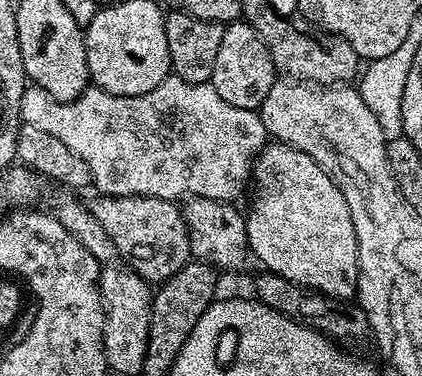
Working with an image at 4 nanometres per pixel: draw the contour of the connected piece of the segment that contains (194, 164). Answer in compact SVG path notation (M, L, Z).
M173 76L140 96L116 96L91 85L71 102L57 102L44 88L30 84L20 100L20 119L72 148L72 152L88 164L93 189L98 189L99 195L108 196L144 196L169 202L192 197L237 203L238 197L247 193L258 153L268 144L259 111L232 108L232 104L227 104L216 93L214 86L188 84L188 80Z

